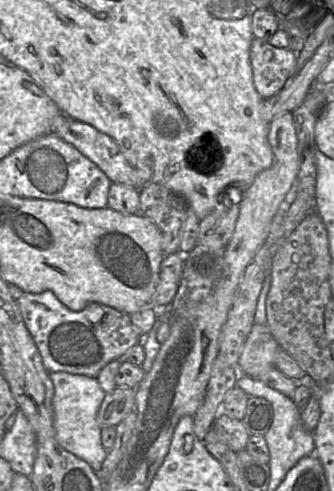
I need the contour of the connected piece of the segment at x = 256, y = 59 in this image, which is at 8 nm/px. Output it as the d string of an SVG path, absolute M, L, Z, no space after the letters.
M253 38L250 48L253 82L262 98L276 94L293 74L297 55L290 48L271 45L266 39Z

